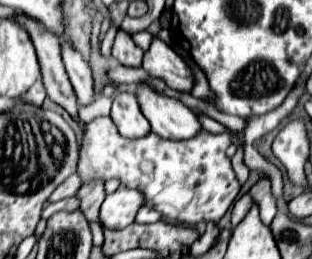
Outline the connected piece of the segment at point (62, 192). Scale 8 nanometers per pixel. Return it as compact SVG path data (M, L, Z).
M74 173L70 175L60 187L56 187L56 191L50 195L50 201L58 201L58 199L66 199L66 197L74 197L74 193L80 187L80 175Z

